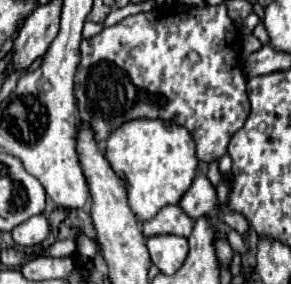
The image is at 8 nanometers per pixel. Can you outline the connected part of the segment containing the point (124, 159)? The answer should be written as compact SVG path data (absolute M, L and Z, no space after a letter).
M132 120L114 130L108 138L108 148L106 148L106 160L110 162L112 170L126 180L126 192L128 192L128 204L132 212L136 214L138 220L146 222L154 218L154 214L168 206L168 204L178 204L184 192L190 188L194 176L196 176L196 144L190 136L190 132L184 126L168 124L164 120Z

